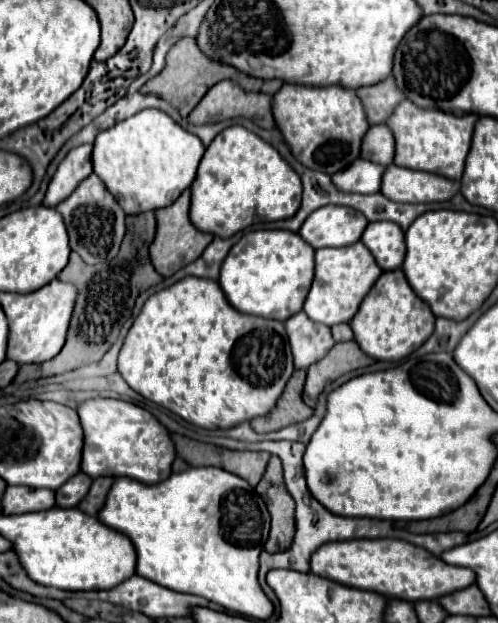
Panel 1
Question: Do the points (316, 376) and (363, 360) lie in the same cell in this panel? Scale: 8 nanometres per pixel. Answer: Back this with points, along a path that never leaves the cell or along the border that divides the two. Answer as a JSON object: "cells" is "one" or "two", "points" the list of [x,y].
{"cells":"one","points":[[339,359]]}

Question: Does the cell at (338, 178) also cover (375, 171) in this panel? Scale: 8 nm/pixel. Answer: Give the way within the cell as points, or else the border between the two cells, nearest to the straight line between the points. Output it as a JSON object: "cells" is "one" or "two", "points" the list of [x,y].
{"cells":"one","points":[[355,172]]}

